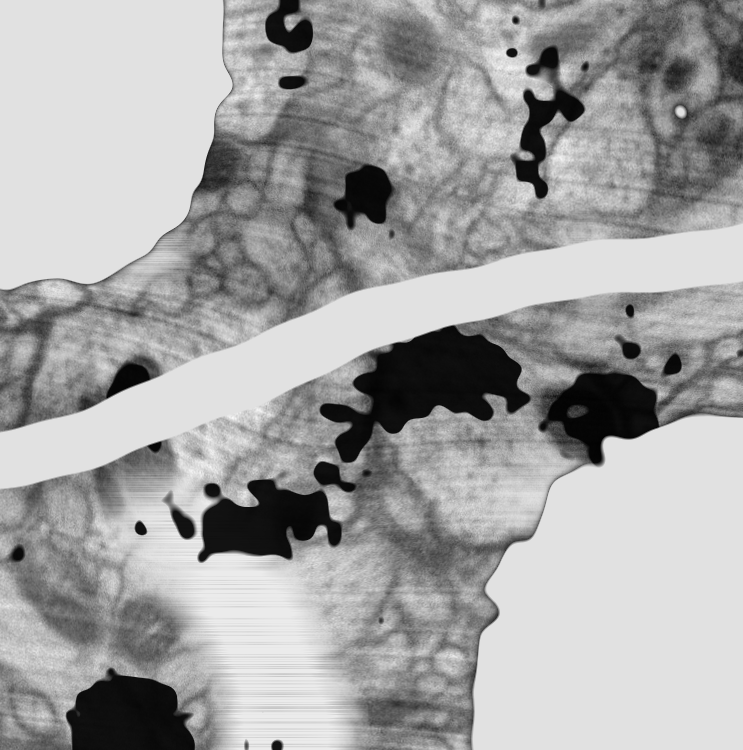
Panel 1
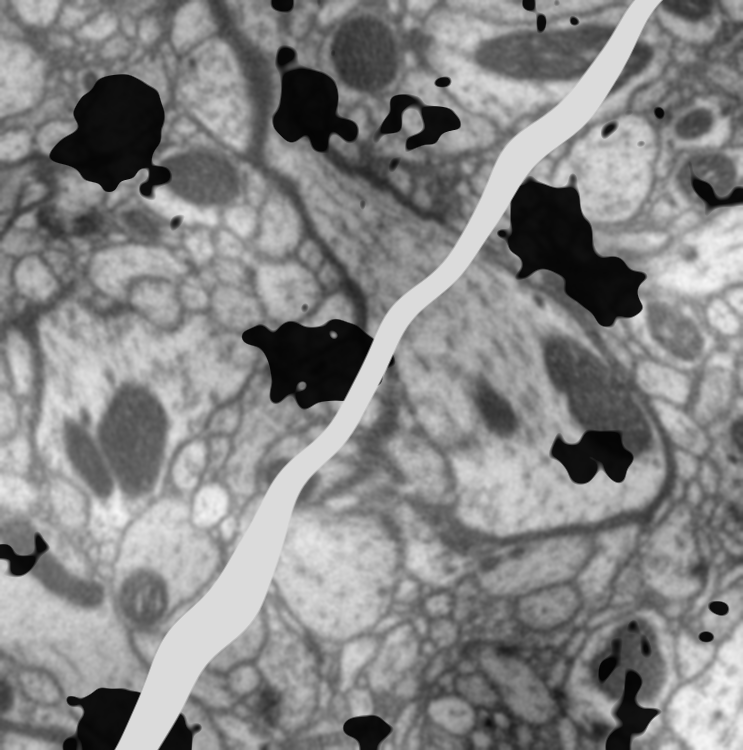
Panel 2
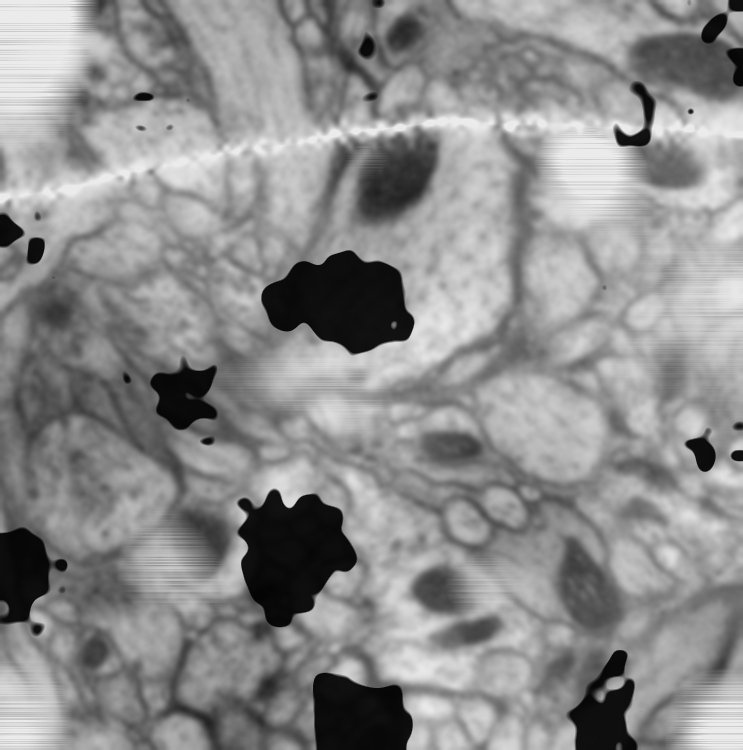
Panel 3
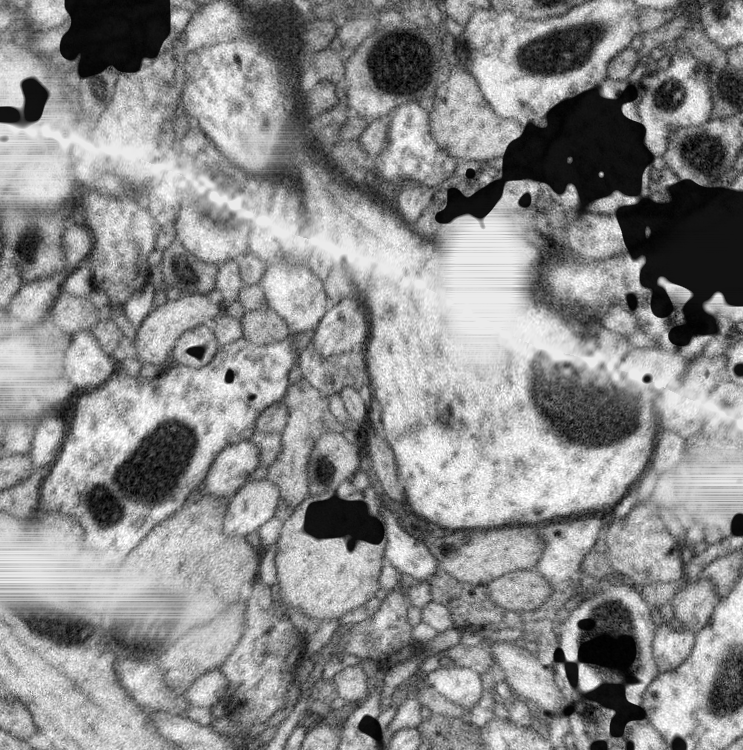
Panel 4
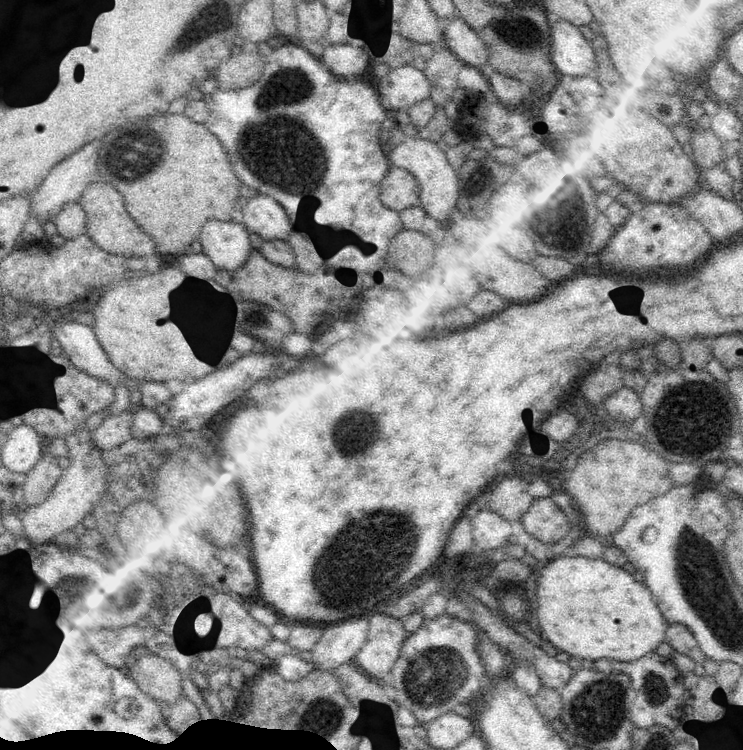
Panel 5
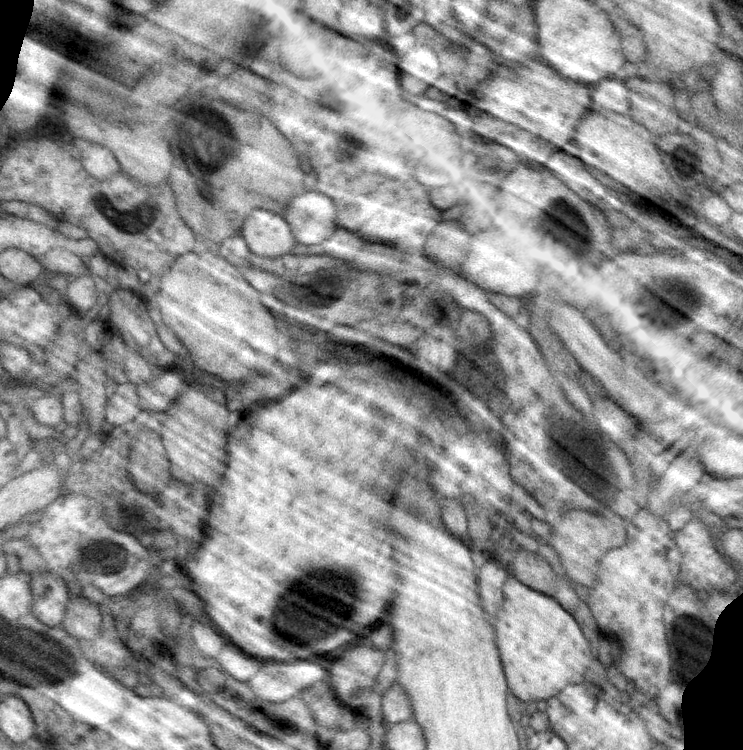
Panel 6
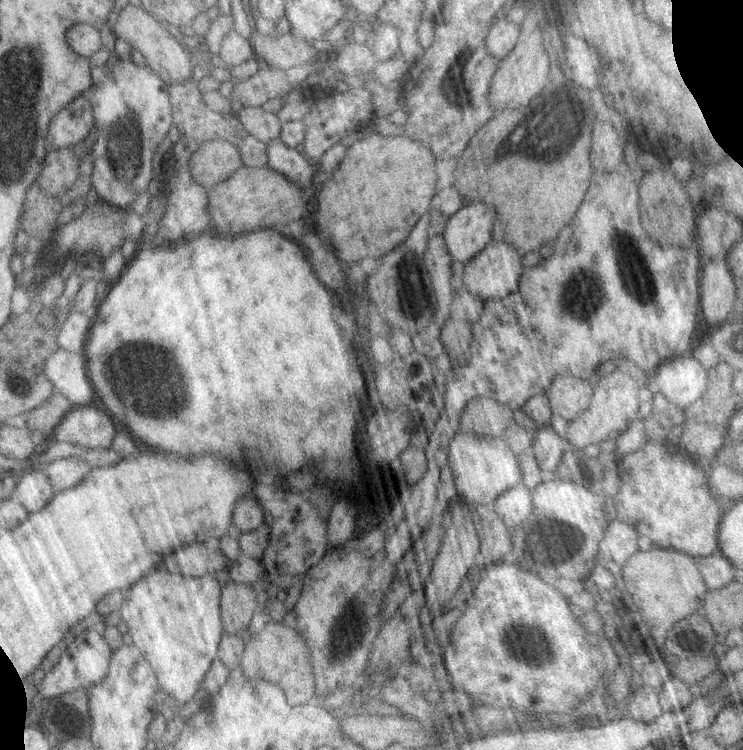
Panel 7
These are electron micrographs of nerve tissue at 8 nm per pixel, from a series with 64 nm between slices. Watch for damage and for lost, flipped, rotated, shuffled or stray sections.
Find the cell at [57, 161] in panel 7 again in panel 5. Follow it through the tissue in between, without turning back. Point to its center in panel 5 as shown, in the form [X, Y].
[161, 681]

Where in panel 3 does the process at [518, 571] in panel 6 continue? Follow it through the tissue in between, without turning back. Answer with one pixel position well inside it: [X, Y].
[196, 220]

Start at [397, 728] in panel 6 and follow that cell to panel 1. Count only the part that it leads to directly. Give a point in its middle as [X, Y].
[725, 349]

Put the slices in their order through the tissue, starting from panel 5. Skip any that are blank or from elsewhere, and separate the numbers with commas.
5, 2, 4, 1, 3, 7, 6

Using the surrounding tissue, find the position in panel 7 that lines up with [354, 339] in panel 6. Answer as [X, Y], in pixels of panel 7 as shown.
[376, 346]

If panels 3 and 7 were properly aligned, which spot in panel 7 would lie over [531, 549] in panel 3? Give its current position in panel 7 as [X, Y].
[516, 193]

